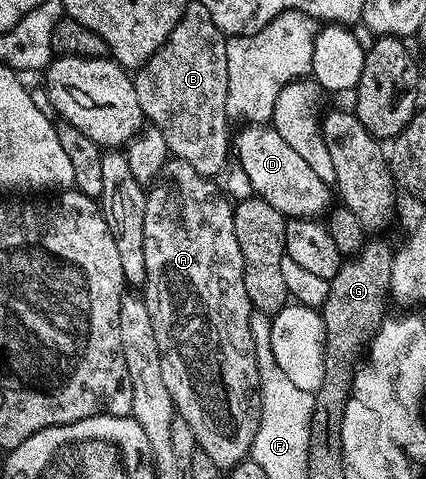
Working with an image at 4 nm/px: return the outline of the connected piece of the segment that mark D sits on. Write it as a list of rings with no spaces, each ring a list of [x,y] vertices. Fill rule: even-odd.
[[[263,122],[248,124],[251,124],[248,128],[234,133],[233,156],[234,159],[235,156],[239,159],[240,170],[243,171],[244,178],[251,183],[250,191],[269,202],[269,206],[273,206],[285,218],[318,217],[318,212],[322,213],[332,203],[332,189],[325,182],[321,182],[317,174],[313,174],[308,164],[285,143],[285,138],[277,134],[274,126]]]

